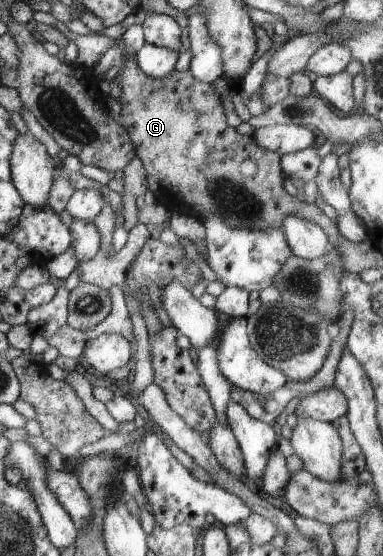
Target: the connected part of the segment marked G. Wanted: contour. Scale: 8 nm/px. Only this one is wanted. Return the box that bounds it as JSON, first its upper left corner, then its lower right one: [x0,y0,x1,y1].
[117,54,346,250]

